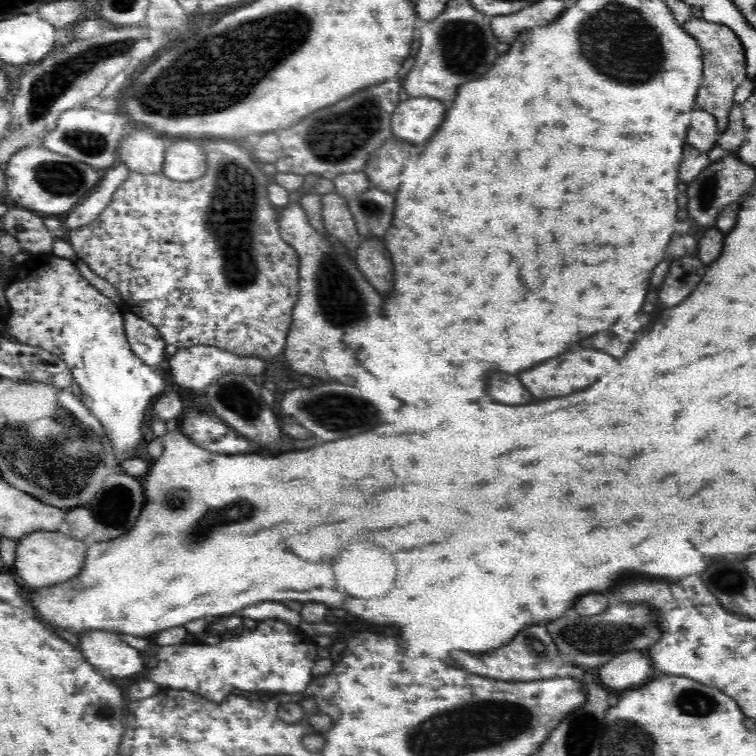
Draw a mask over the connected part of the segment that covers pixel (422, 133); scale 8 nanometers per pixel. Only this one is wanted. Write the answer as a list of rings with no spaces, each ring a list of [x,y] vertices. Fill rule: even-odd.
[[[410,98],[392,113],[391,134],[406,142],[428,140],[444,122],[446,106],[436,98]]]

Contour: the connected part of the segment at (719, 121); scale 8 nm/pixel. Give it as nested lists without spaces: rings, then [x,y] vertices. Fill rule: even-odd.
[[[696,17],[681,25],[684,32],[692,37],[700,49],[701,64],[704,65],[701,78],[702,90],[697,92],[696,106],[716,117],[716,126],[720,132],[729,124],[730,110],[735,104],[734,92],[747,79],[747,55],[738,35],[726,23],[708,22]]]

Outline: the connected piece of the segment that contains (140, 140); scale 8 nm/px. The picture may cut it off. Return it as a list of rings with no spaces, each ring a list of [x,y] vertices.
[[[136,128],[126,135],[118,148],[118,161],[128,171],[160,173],[168,141],[152,130]]]

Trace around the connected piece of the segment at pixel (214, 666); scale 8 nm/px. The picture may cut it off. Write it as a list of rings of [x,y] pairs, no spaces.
[[[269,618],[268,620],[257,620],[258,624],[253,629],[242,630],[240,634],[236,634],[234,638],[230,640],[222,640],[220,644],[200,644],[200,646],[184,646],[183,644],[176,646],[162,646],[160,650],[156,650],[156,668],[150,668],[146,672],[148,680],[160,684],[160,686],[170,686],[170,688],[181,691],[187,691],[196,693],[197,696],[210,698],[214,702],[222,702],[229,694],[240,694],[240,692],[250,692],[250,694],[296,694],[300,693],[300,690],[304,690],[310,682],[312,682],[312,667],[314,662],[318,660],[318,654],[315,647],[312,644],[305,644],[302,642],[302,638],[298,636],[296,632],[297,628],[282,620],[276,620],[276,618]]]

